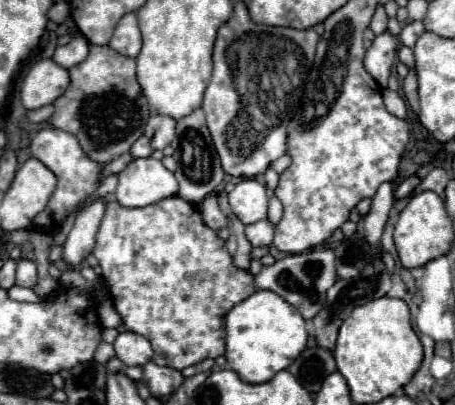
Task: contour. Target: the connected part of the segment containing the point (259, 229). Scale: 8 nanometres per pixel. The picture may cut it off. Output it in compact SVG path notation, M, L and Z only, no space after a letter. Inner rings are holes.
M262 219L262 221L256 221L252 225L246 225L246 237L248 237L248 241L254 247L268 247L268 245L272 245L274 231L276 231L276 227L268 219Z

